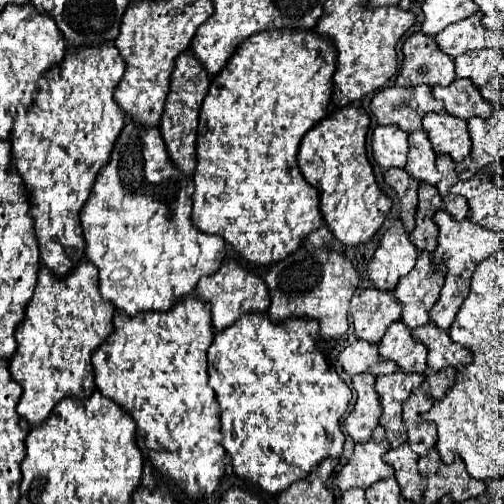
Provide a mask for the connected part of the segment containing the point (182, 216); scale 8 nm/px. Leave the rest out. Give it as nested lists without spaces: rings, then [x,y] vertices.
[[[126,119],[110,161],[98,173],[90,199],[80,213],[86,241],[84,255],[96,265],[98,289],[102,297],[116,307],[116,311],[126,313],[128,317],[140,311],[170,311],[174,303],[192,293],[202,277],[214,275],[220,269],[226,255],[224,239],[202,233],[192,225],[192,199],[186,195],[186,187],[188,177],[170,163],[160,131],[136,127]]]

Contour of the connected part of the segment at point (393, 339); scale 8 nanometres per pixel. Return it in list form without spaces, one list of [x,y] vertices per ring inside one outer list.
[[[396,321],[386,329],[386,335],[380,341],[382,357],[388,357],[400,365],[402,371],[426,371],[426,345],[412,337],[412,331],[406,323]]]

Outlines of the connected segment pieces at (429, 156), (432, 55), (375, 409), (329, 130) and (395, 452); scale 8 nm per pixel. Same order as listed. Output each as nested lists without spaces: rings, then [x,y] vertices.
[[[424,129],[410,133],[410,151],[408,151],[406,171],[414,179],[426,181],[430,185],[436,185],[440,179],[436,169],[436,153]]]
[[[422,31],[410,35],[404,41],[402,53],[404,53],[404,63],[402,63],[402,71],[400,71],[398,79],[396,79],[396,85],[402,85],[402,87],[414,87],[414,85],[420,85],[420,83],[426,83],[426,85],[450,85],[456,79],[454,59],[448,57],[446,53],[442,53],[438,49],[438,45],[436,45],[436,39],[422,33]]]
[[[358,373],[352,377],[350,387],[356,391],[356,403],[352,413],[346,417],[346,431],[356,443],[364,443],[378,427],[382,403],[374,389],[374,375]]]
[[[346,105],[342,109],[334,109],[326,119],[312,127],[298,149],[298,167],[304,179],[318,189],[320,211],[328,229],[348,247],[368,243],[392,209],[392,199],[380,191],[366,157],[368,127],[370,117],[366,111],[362,107]]]
[[[402,443],[400,447],[394,447],[384,455],[384,461],[396,469],[394,477],[400,483],[402,495],[414,503],[422,501],[426,489],[426,479],[418,471],[418,459],[420,455],[414,453],[408,443]]]

